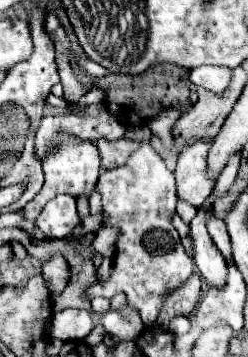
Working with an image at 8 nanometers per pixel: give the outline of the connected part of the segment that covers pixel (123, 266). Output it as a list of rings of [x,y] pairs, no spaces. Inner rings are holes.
[[[129,126],[127,138],[139,142],[139,148],[129,156],[125,166],[107,170],[99,176],[97,188],[103,196],[103,216],[107,226],[117,226],[121,236],[117,240],[117,252],[113,270],[107,280],[95,282],[85,290],[85,298],[105,296],[113,298],[117,292],[125,292],[129,304],[133,304],[145,324],[155,322],[163,296],[179,288],[193,272],[195,262],[187,256],[177,230],[171,224],[171,216],[177,204],[175,176],[165,166],[163,158],[151,146],[151,130],[143,126]]]

